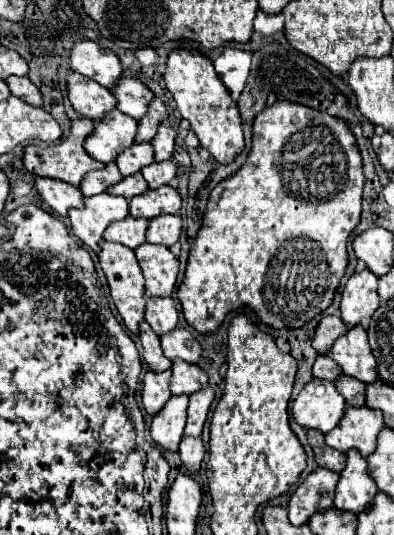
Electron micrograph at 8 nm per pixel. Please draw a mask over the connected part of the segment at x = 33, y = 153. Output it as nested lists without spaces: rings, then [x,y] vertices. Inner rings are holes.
[[[75,119],[71,121],[71,135],[59,143],[53,143],[49,147],[41,147],[41,145],[27,145],[25,147],[25,155],[23,155],[23,165],[31,175],[39,175],[39,177],[53,177],[53,179],[61,179],[67,181],[71,185],[79,185],[81,179],[85,177],[85,173],[93,171],[93,169],[103,169],[105,165],[91,159],[87,155],[87,151],[83,151],[83,139],[91,133],[91,127],[95,123],[91,119]]]

